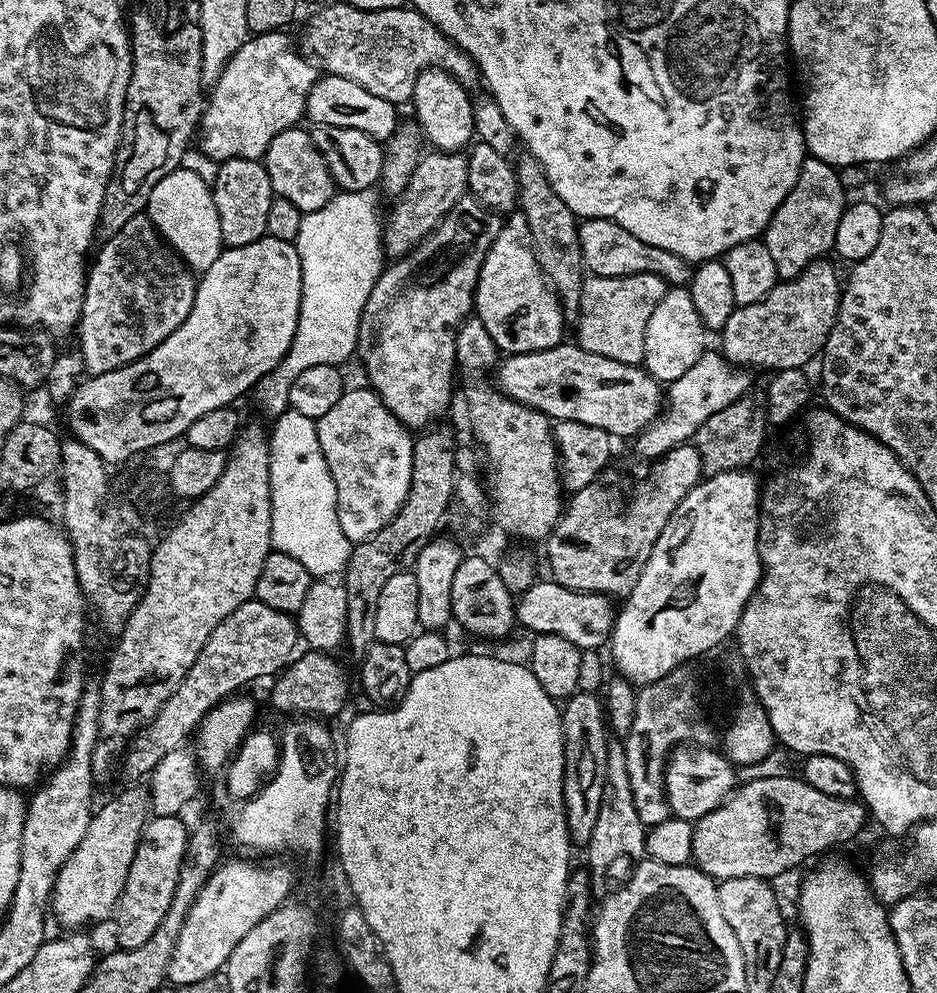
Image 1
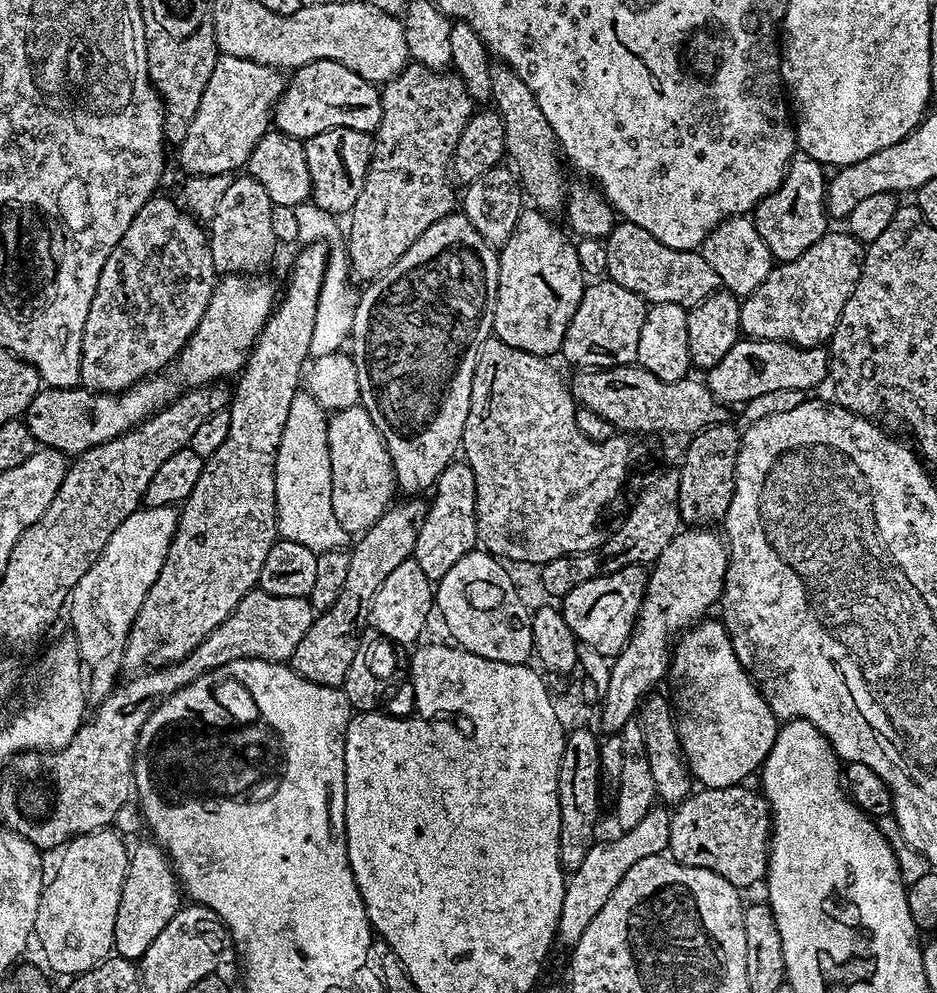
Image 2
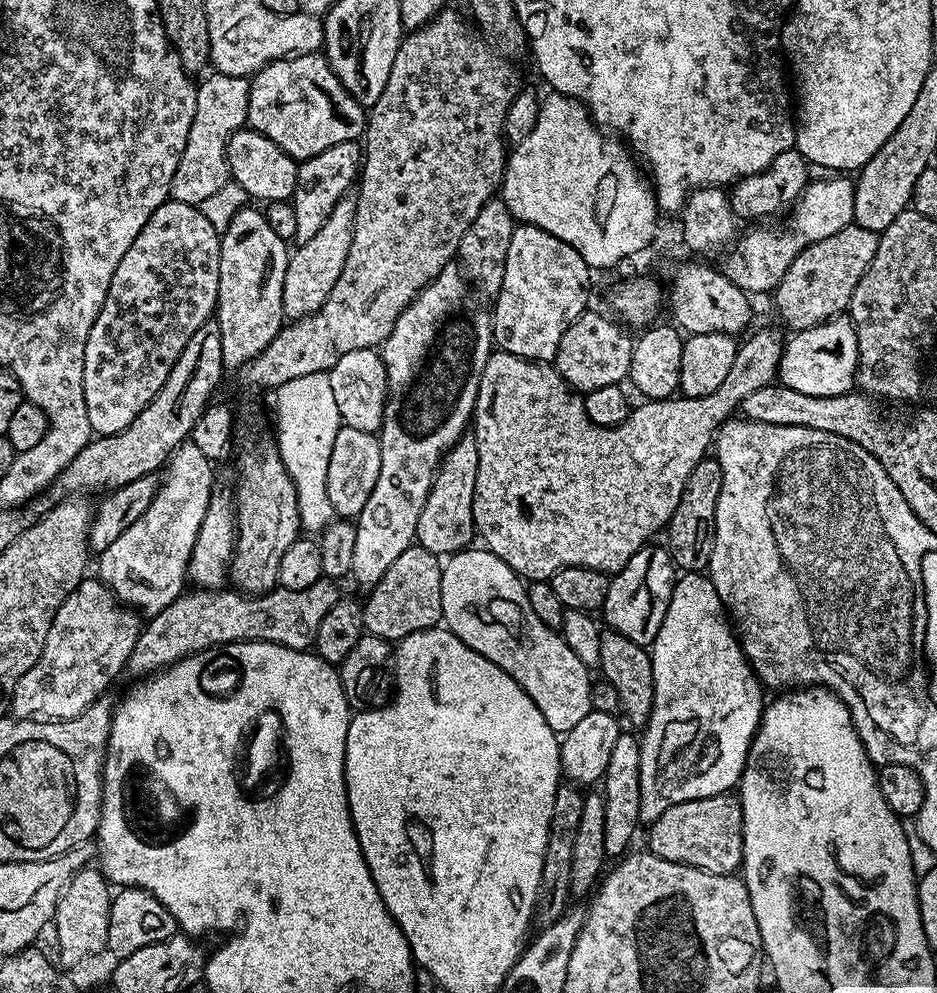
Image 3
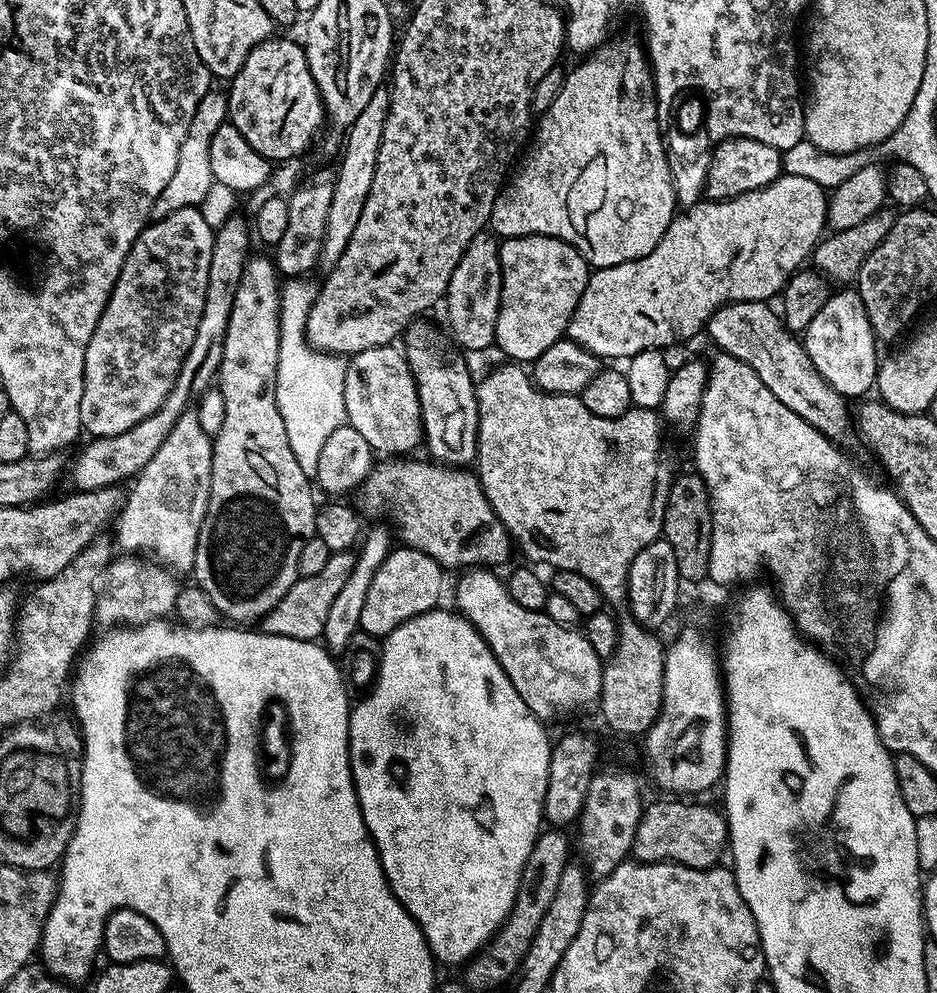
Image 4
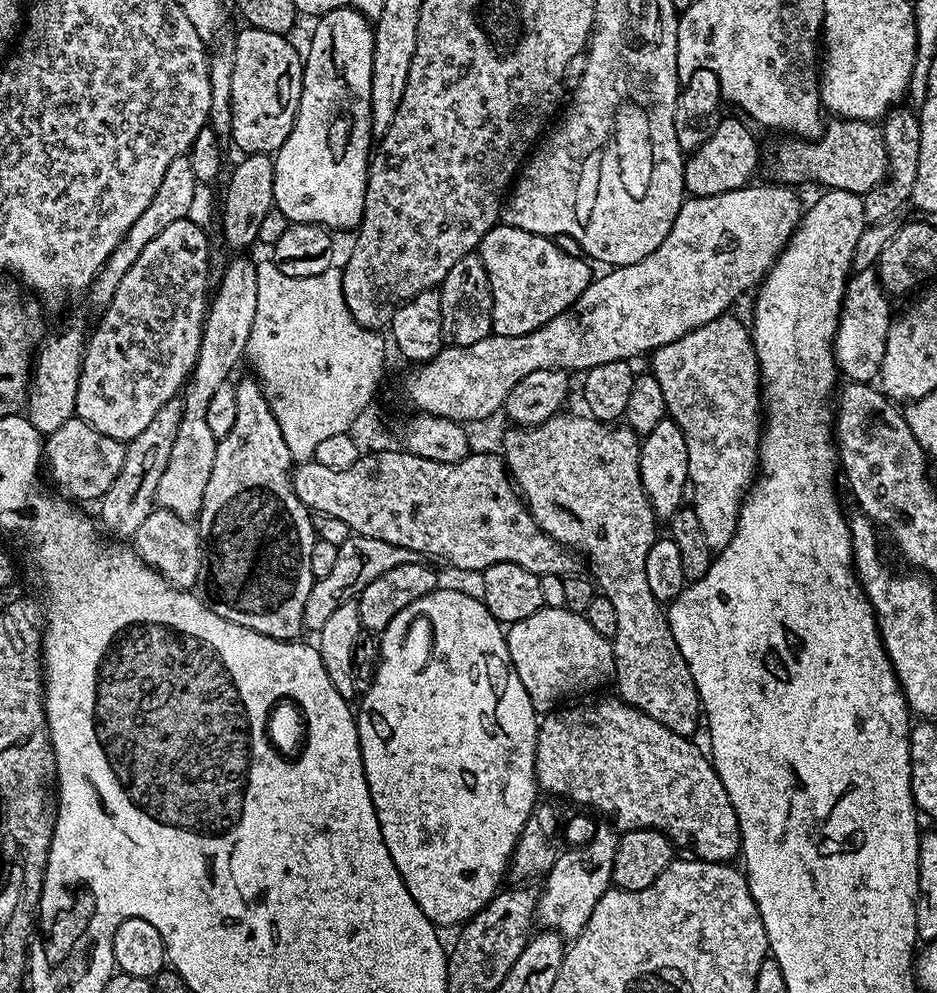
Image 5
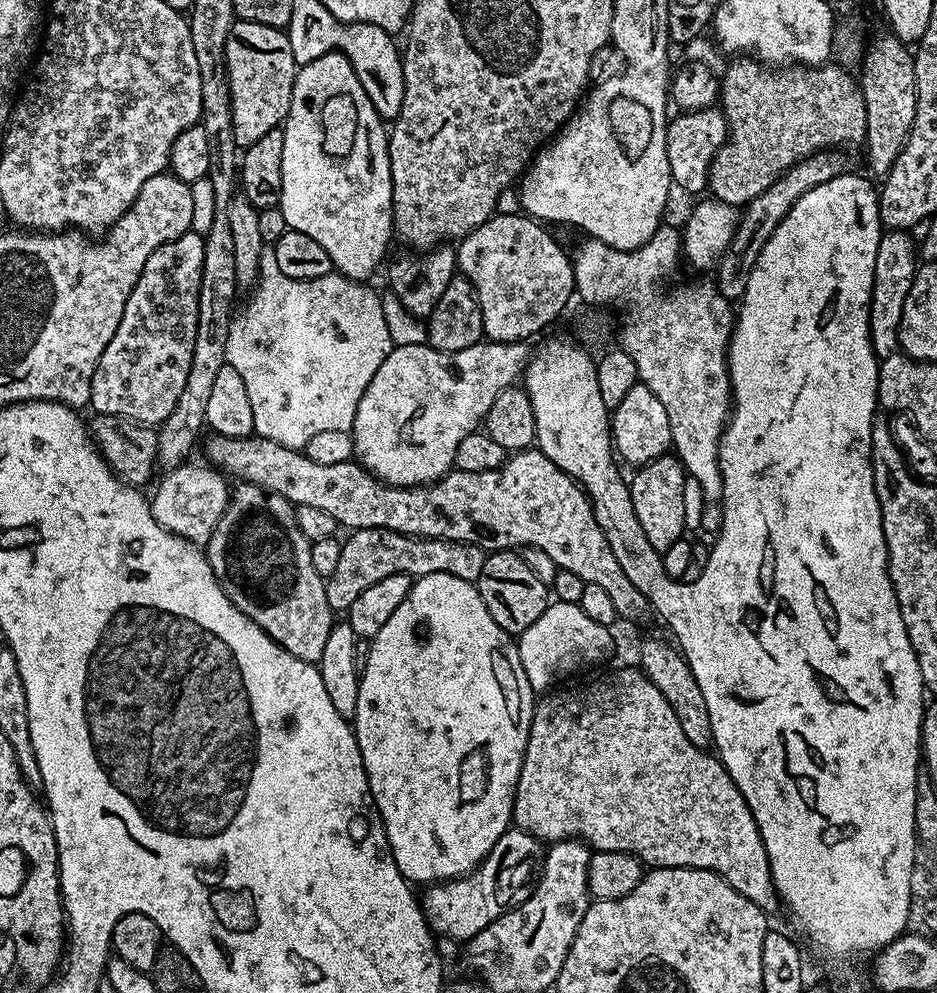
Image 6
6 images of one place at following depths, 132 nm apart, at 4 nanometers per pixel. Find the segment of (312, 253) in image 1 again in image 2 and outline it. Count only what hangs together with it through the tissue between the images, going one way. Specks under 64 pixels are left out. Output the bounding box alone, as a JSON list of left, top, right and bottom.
[294,201,352,357]

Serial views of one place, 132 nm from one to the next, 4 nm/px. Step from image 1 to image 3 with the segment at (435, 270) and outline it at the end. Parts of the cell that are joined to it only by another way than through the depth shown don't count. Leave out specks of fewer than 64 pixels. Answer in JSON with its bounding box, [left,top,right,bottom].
[351,263,494,586]

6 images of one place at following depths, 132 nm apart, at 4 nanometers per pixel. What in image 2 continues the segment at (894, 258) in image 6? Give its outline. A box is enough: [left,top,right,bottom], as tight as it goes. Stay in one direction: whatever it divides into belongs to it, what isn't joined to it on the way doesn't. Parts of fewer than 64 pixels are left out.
[706,338,830,406]

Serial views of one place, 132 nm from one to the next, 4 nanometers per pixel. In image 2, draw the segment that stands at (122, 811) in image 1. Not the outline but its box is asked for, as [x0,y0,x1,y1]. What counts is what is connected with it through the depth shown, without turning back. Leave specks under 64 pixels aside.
[33,827,129,976]

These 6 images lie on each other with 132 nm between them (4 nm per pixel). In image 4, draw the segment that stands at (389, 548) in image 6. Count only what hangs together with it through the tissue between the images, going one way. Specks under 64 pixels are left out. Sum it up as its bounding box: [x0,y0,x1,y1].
[262,551,355,641]

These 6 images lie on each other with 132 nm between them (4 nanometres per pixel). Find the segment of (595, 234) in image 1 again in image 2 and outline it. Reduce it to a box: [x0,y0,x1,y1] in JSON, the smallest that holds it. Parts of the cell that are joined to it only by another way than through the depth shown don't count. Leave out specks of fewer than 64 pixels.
[606,222,722,310]

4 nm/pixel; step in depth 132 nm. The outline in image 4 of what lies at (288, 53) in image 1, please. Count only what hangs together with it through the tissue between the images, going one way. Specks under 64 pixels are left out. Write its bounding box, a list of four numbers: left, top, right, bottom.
[152,90,228,218]

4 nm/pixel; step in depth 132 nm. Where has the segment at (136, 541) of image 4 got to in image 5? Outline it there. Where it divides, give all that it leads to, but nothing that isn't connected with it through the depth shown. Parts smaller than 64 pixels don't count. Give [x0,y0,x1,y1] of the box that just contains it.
[156,254,260,521]

